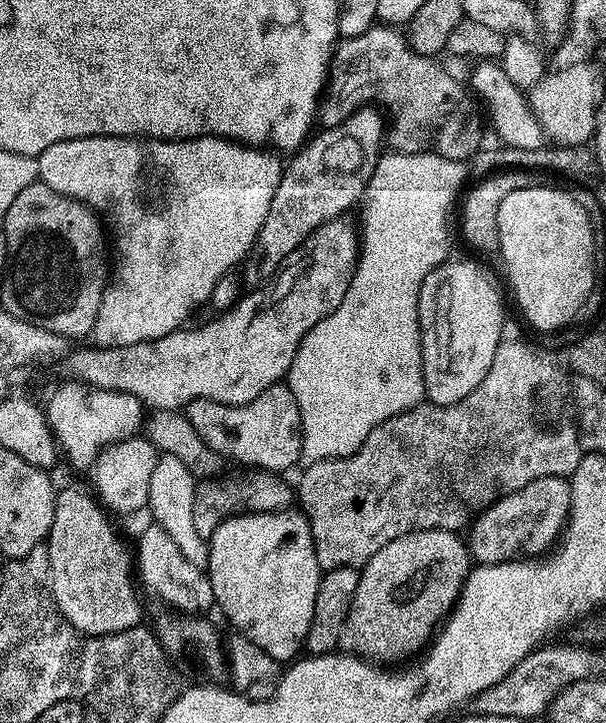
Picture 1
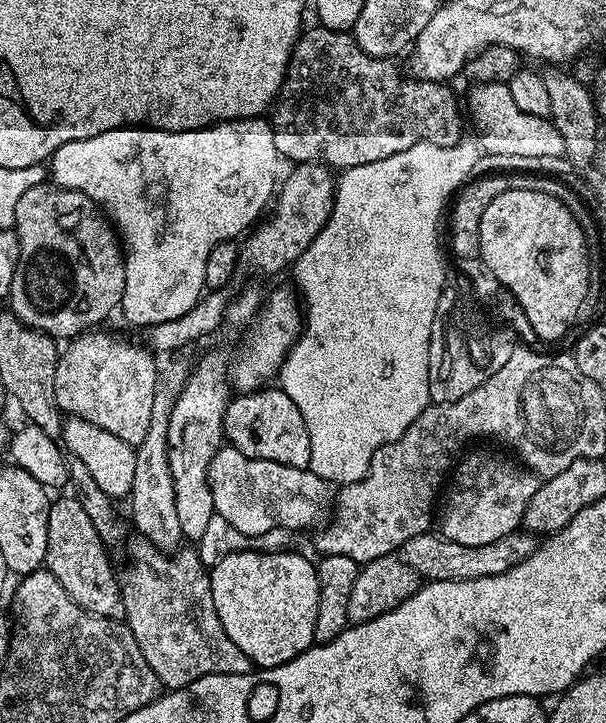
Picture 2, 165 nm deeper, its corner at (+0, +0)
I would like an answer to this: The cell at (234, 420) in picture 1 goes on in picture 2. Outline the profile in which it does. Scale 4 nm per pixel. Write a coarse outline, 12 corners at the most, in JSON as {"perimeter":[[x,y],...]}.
{"perimeter":[[278,386],[233,395],[224,440],[308,468],[302,410]]}

